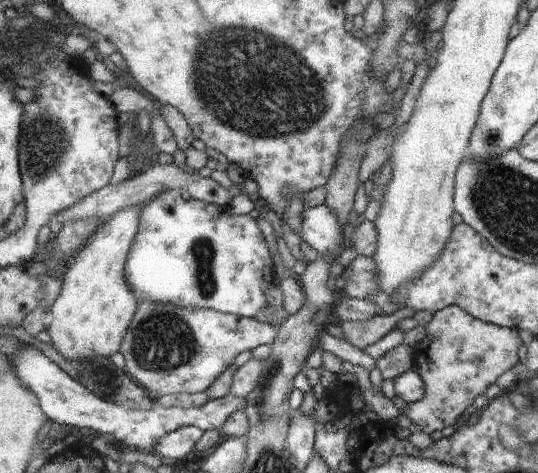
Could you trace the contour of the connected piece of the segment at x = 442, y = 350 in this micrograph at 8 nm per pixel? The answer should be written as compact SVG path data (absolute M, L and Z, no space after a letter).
M448 306L433 314L432 322L424 326L426 329L426 354L414 354L415 366L422 382L424 382L424 398L418 402L406 404L402 410L413 424L420 428L421 432L431 435L433 432L442 431L448 426L453 426L465 410L472 407L472 402L484 395L486 389L507 370L515 368L519 363L518 350L522 345L518 331L512 328L495 326L491 323L480 321L467 314L458 306Z

